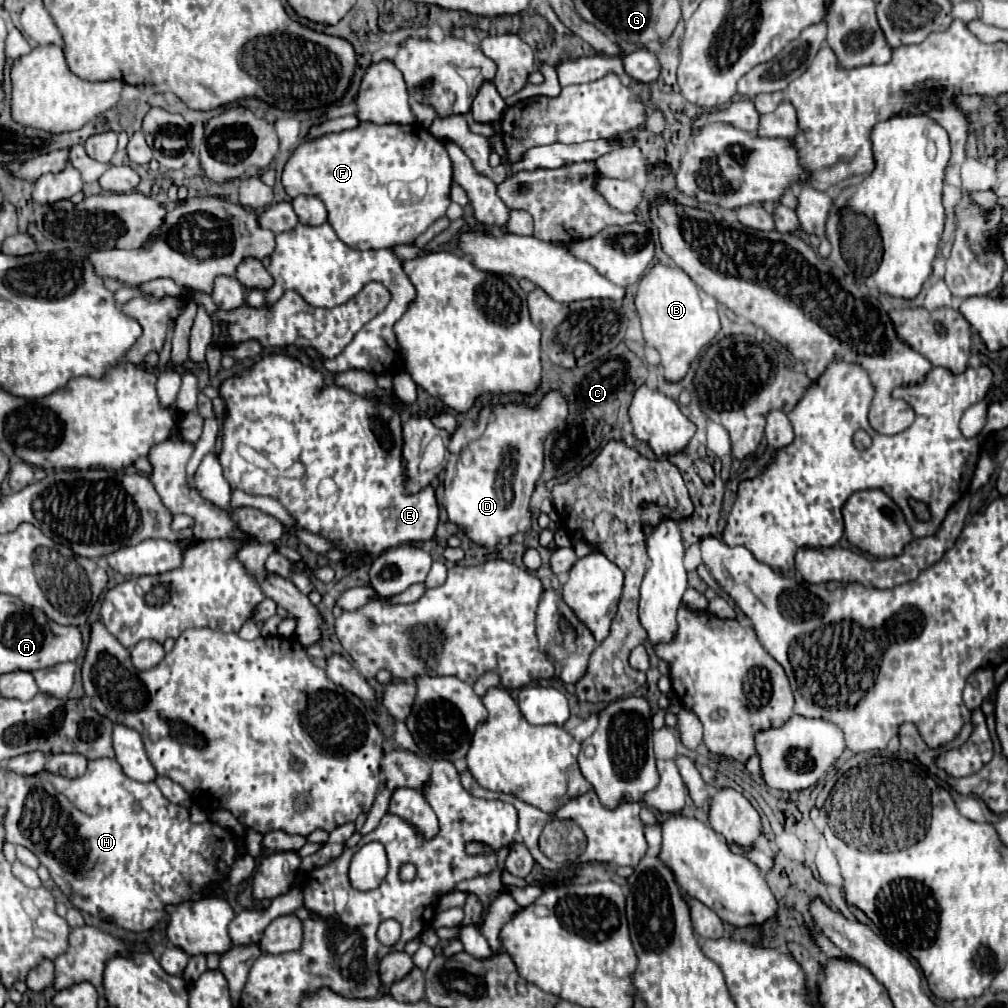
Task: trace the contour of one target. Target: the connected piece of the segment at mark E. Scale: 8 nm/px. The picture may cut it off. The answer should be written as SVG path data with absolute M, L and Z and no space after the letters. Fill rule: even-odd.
M268 353L264 355L260 361L256 361L248 371L242 371L234 377L228 377L222 381L220 385L220 397L226 401L226 419L224 419L224 447L222 447L222 453L220 453L220 463L224 467L224 475L230 483L232 489L242 489L250 495L268 495L268 497L274 497L278 499L284 509L294 517L296 521L296 527L302 527L314 535L320 535L320 537L326 537L328 541L336 543L336 547L344 553L348 553L346 557L346 567L352 567L358 563L360 557L352 557L352 553L360 553L360 555L368 555L368 557L374 557L390 547L398 547L402 543L416 543L416 541L430 541L436 533L436 527L438 527L438 503L436 503L436 497L434 497L434 489L428 485L424 487L422 491L418 493L406 493L406 485L404 485L404 465L402 465L402 423L400 423L400 415L398 415L398 409L392 407L390 401L386 399L374 399L374 397L362 397L362 395L356 395L344 387L338 387L338 385L326 385L324 383L324 375L322 371L310 367L310 365L304 365L302 361L298 361L296 357L292 355L284 355L284 353ZM238 443L244 443L248 447L252 447L262 459L264 463L252 463L244 457L240 457L238 453ZM294 463L302 463L306 467L306 473L304 477L286 477L282 475L282 471L288 471ZM330 477L334 483L336 483L336 491L328 497L322 497L320 495L320 483ZM358 507L364 507L364 515L360 517L358 515Z

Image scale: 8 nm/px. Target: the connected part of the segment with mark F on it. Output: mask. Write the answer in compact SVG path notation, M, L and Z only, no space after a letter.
M360 123L360 127L356 129L348 129L348 131L340 131L340 133L328 133L322 135L318 139L308 139L304 141L288 159L284 173L282 173L282 183L286 187L286 193L290 197L298 197L298 195L314 195L318 197L328 211L328 223L334 227L336 235L352 249L382 249L382 247L394 247L394 245L414 245L414 239L418 235L422 235L434 221L438 221L440 217L446 215L450 201L450 187L452 187L452 161L442 145L442 141L434 139L434 135L430 135L430 131L420 125L420 123L410 123L410 125L374 125L374 123Z

